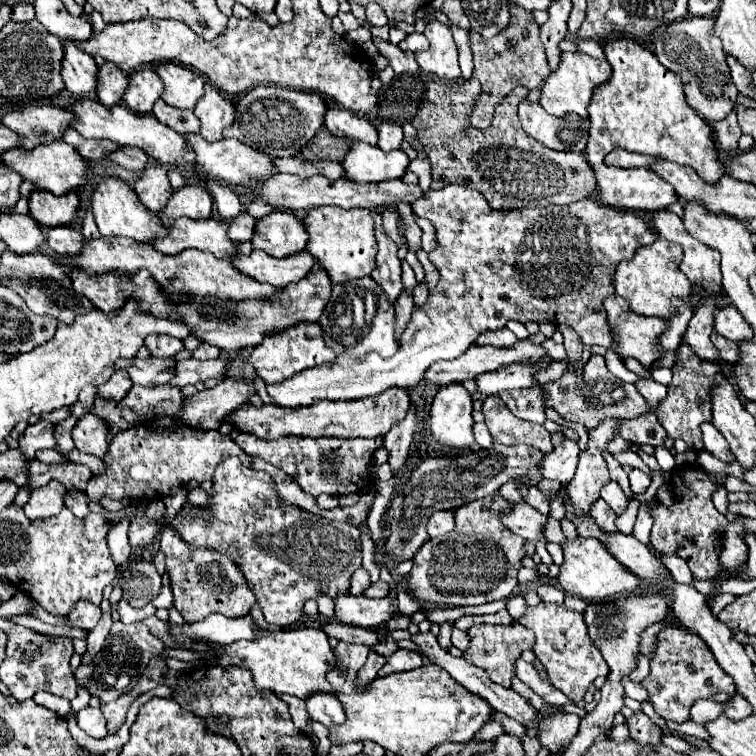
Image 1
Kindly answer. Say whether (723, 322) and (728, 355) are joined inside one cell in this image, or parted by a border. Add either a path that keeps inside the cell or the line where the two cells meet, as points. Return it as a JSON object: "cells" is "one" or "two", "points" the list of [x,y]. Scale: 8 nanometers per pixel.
{"cells":"two","points":[[715,332],[720,333],[720,335],[723,335],[726,339],[730,339],[730,341],[737,342]]}

